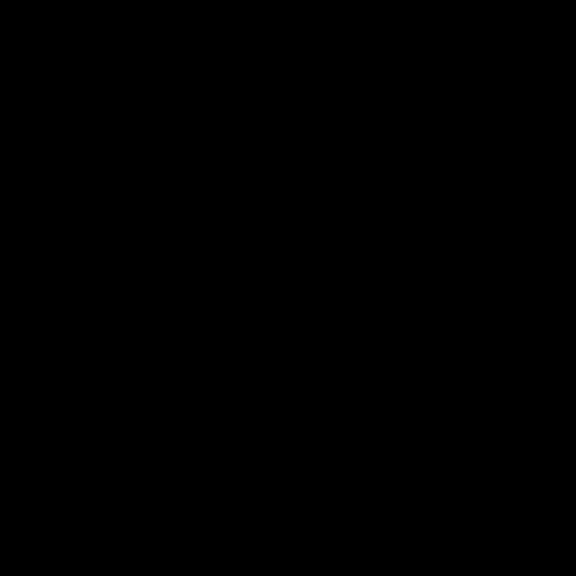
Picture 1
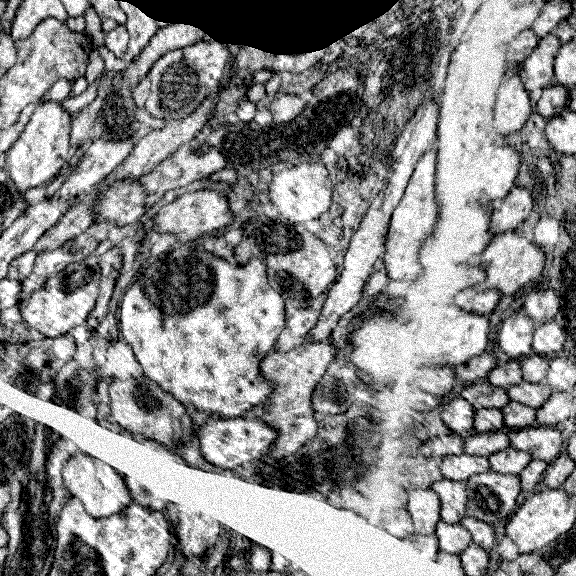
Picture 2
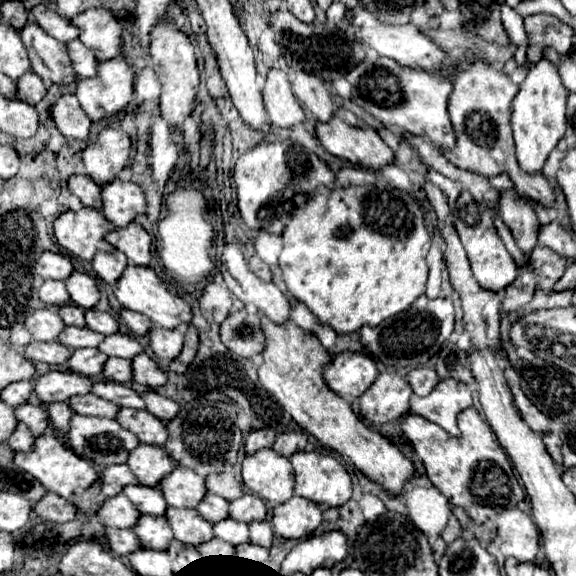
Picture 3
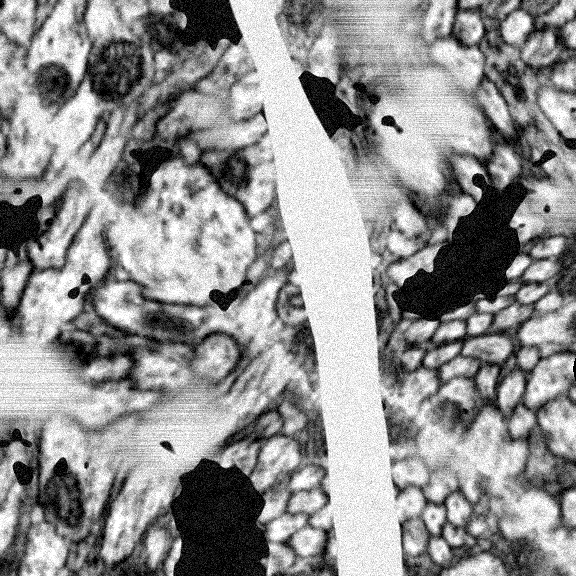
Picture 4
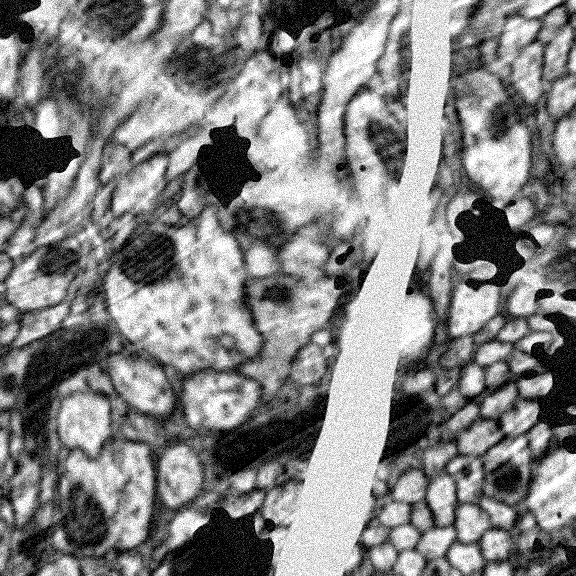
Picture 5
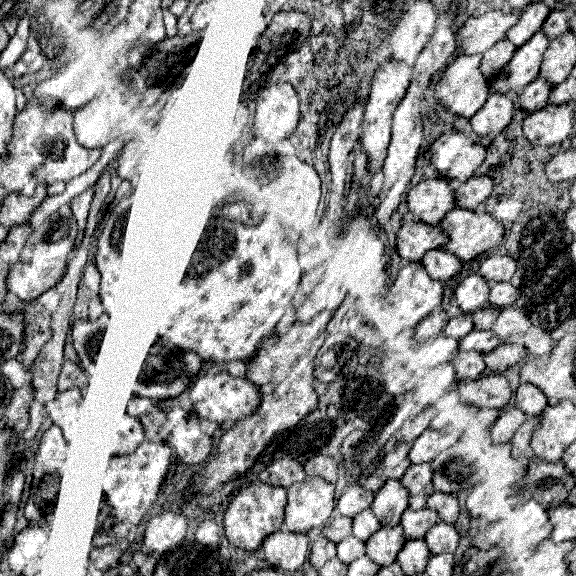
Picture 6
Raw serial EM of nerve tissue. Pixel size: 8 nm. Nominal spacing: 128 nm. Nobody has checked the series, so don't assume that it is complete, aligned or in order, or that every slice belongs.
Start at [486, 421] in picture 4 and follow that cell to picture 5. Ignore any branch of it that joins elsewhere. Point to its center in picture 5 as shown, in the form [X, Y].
[564, 486]

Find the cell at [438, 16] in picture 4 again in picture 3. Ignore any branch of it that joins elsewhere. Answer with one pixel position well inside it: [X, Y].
[99, 31]

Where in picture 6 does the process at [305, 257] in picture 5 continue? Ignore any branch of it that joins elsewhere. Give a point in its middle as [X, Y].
[310, 280]

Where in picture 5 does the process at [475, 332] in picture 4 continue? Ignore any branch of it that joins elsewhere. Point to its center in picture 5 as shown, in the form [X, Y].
[520, 363]

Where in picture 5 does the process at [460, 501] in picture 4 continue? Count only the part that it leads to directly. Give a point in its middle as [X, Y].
[495, 547]

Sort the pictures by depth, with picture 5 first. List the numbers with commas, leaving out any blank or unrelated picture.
5, 2, 6, 3, 4

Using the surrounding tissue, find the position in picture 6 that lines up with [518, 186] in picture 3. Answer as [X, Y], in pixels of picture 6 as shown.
[15, 196]

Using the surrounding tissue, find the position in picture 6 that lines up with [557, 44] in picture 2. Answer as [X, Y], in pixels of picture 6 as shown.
[549, 45]

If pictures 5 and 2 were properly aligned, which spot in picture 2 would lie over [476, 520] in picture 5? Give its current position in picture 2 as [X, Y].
[464, 535]

